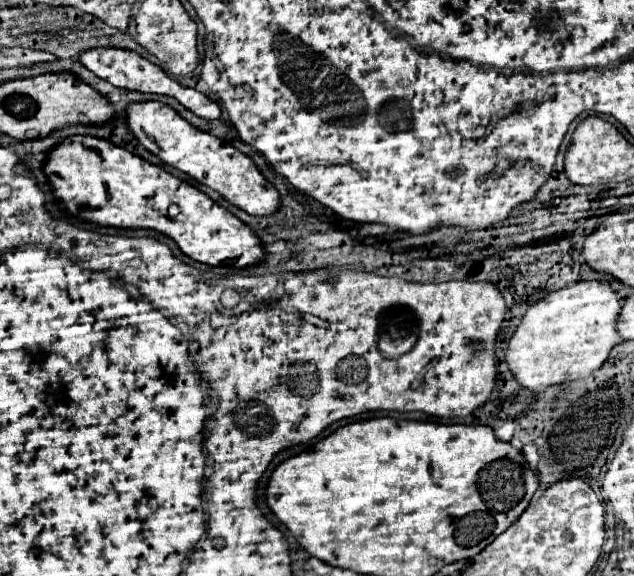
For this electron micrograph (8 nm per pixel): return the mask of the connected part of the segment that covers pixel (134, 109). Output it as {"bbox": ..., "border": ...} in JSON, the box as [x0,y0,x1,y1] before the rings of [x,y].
{"bbox":[129,102,281,216],"border":[[[137,102],[129,106],[129,128],[137,140],[165,164],[193,176],[201,184],[219,192],[233,206],[245,210],[253,216],[269,216],[281,208],[281,196],[271,182],[257,170],[255,162],[239,152],[237,148],[225,144],[221,138],[201,132],[199,128],[187,124],[171,106],[161,102]]]}

